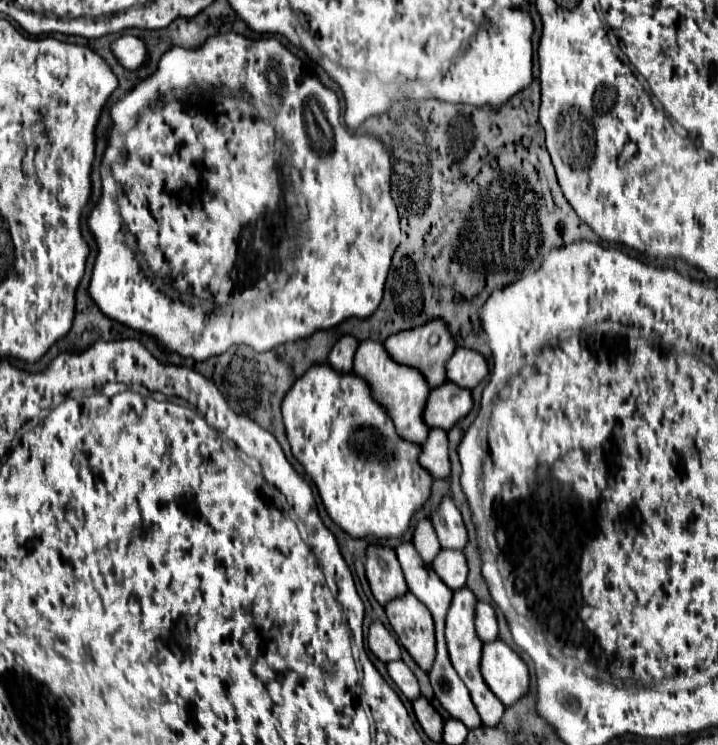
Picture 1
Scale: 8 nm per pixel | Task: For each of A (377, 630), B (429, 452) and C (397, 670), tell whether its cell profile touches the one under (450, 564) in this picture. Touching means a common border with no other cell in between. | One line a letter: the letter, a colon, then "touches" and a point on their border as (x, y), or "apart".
A: apart
B: apart
C: apart

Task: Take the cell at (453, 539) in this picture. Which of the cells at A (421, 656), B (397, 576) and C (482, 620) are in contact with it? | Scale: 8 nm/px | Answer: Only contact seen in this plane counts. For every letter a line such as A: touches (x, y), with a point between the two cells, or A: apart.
A: apart
B: apart
C: apart

